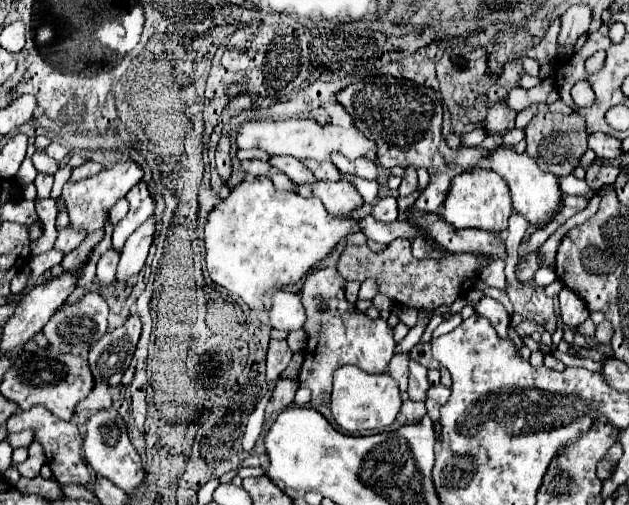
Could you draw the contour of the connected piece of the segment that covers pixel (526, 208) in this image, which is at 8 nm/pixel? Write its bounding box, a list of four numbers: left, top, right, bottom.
[490,146,564,224]

